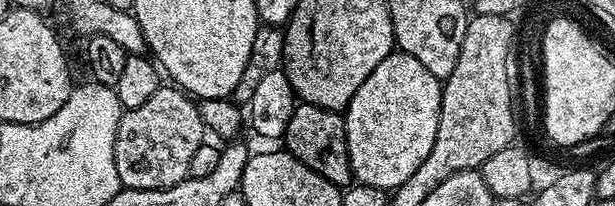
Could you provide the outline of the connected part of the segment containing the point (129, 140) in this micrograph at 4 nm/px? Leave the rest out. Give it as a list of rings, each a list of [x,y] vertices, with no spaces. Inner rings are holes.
[[[159,87],[156,95],[151,95],[140,107],[127,109],[122,114],[116,131],[116,171],[120,175],[123,186],[127,189],[167,189],[176,187],[176,183],[190,177],[192,155],[196,155],[196,147],[207,140],[208,130],[202,122],[195,98],[187,95],[177,87]]]

